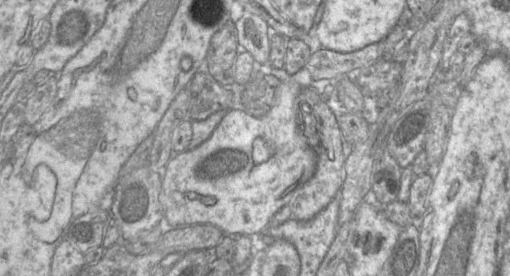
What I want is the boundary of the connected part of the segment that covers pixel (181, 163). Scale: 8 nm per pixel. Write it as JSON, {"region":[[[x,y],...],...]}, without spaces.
{"region":[[[292,78],[280,81],[274,103],[264,117],[248,114],[239,104],[242,92],[234,92],[234,107],[226,112],[211,136],[195,149],[174,154],[169,160],[162,171],[159,195],[167,228],[210,224],[227,236],[256,237],[266,231],[273,216],[288,205],[295,192],[314,175],[316,155],[300,134],[294,111],[295,99],[303,87]]]}

